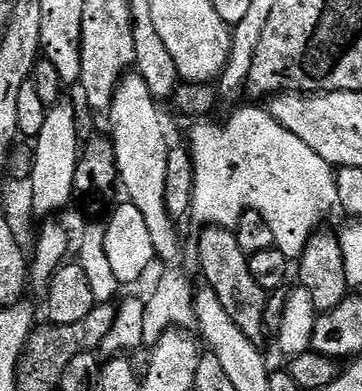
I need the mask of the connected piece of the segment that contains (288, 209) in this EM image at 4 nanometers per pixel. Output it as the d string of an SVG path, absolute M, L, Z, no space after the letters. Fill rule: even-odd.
M266 107L239 108L223 125L203 123L207 122L199 122L199 125L192 130L191 144L189 143L191 161L193 162L193 170L195 171L195 177L193 178L193 202L191 203L191 211L189 213L190 219L195 219L199 223L199 226L234 229L243 212L256 212L257 214L261 214L261 218L265 218L265 222L269 222L269 227L273 230L275 247L281 250L281 254L287 256L288 261L298 261L299 256L303 253L305 246L309 242L309 238L322 225L319 223L331 211L336 211L339 202L337 186L335 185L336 169L329 162L325 162L325 158L321 158L321 154L316 154L309 146L305 146L305 142L301 142L301 138L297 138L297 134L289 134L289 130L285 130L285 126L281 126L273 119Z

